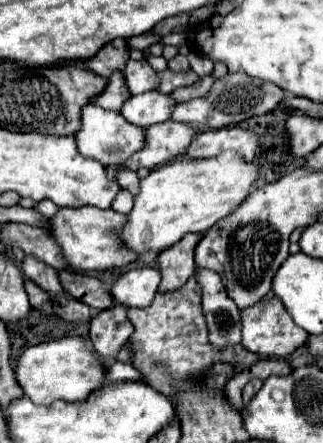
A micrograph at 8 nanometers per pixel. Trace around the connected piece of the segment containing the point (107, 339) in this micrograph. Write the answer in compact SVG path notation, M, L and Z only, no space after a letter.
M125 306L103 310L97 318L91 320L89 336L99 356L103 356L107 362L113 362L117 358L117 352L129 340L131 334L133 334L133 324L127 318Z

